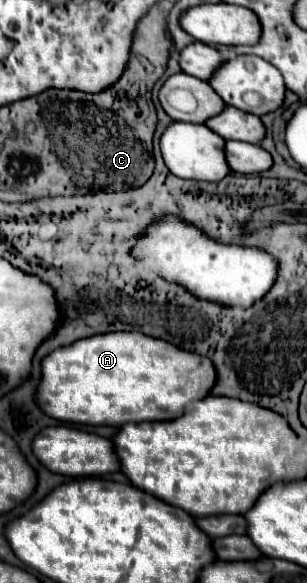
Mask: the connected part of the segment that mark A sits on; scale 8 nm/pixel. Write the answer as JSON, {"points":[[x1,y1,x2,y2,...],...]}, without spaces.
{"points":[[103,333,79,339,71,345,57,347,41,361,41,383,37,385,35,403,39,409,59,421,83,423,83,425,113,425,119,427,129,421,165,421,179,417,185,407,201,397,207,397,211,383,215,381,215,369,209,359,201,355,179,351,163,339,153,339,143,333]]}

